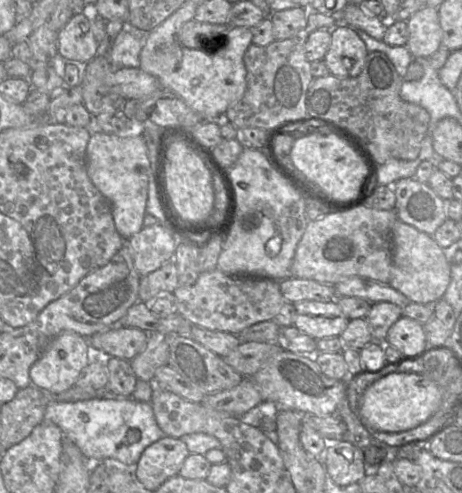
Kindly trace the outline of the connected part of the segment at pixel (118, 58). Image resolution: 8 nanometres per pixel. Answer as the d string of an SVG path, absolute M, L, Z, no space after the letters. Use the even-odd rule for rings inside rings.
M124 22L124 29L112 41L109 50L110 63L114 68L139 67L143 43L143 39L132 33Z

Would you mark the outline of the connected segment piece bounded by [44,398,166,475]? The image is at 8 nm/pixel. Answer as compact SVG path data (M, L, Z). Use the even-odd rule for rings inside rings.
M93 398L76 402L50 401L45 410L44 421L57 425L65 439L74 443L91 463L103 461L108 475L109 468L113 466L134 468L148 446L166 437L156 422L151 403L136 401L132 398ZM133 429L140 431L139 441L124 445L128 431Z

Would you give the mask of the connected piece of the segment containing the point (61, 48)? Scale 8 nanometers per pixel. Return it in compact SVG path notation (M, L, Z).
M81 11L57 32L57 52L65 61L83 66L97 55L97 47L91 23Z

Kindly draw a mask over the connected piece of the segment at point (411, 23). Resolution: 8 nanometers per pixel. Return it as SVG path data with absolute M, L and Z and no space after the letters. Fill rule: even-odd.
M423 6L407 20L407 49L414 57L429 58L442 46L442 28L437 8Z

